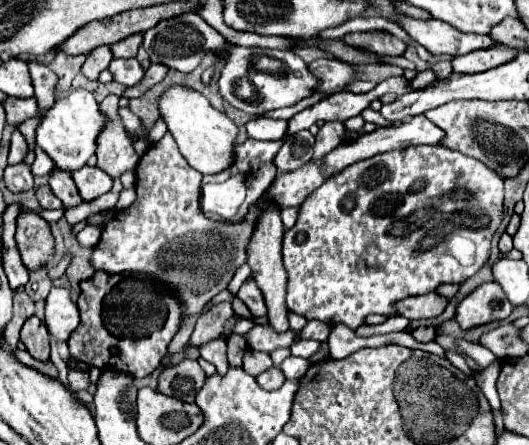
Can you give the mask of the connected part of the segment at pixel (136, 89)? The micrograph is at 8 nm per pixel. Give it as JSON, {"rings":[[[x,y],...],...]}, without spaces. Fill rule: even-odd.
{"rings":[[[151,64],[149,66],[149,70],[145,72],[145,78],[137,84],[137,86],[133,86],[133,88],[127,88],[125,90],[125,98],[135,98],[135,96],[141,96],[141,94],[145,94],[151,86],[155,86],[155,84],[159,84],[165,76],[167,76],[167,72],[169,72],[169,68],[165,68],[163,64]]]}

